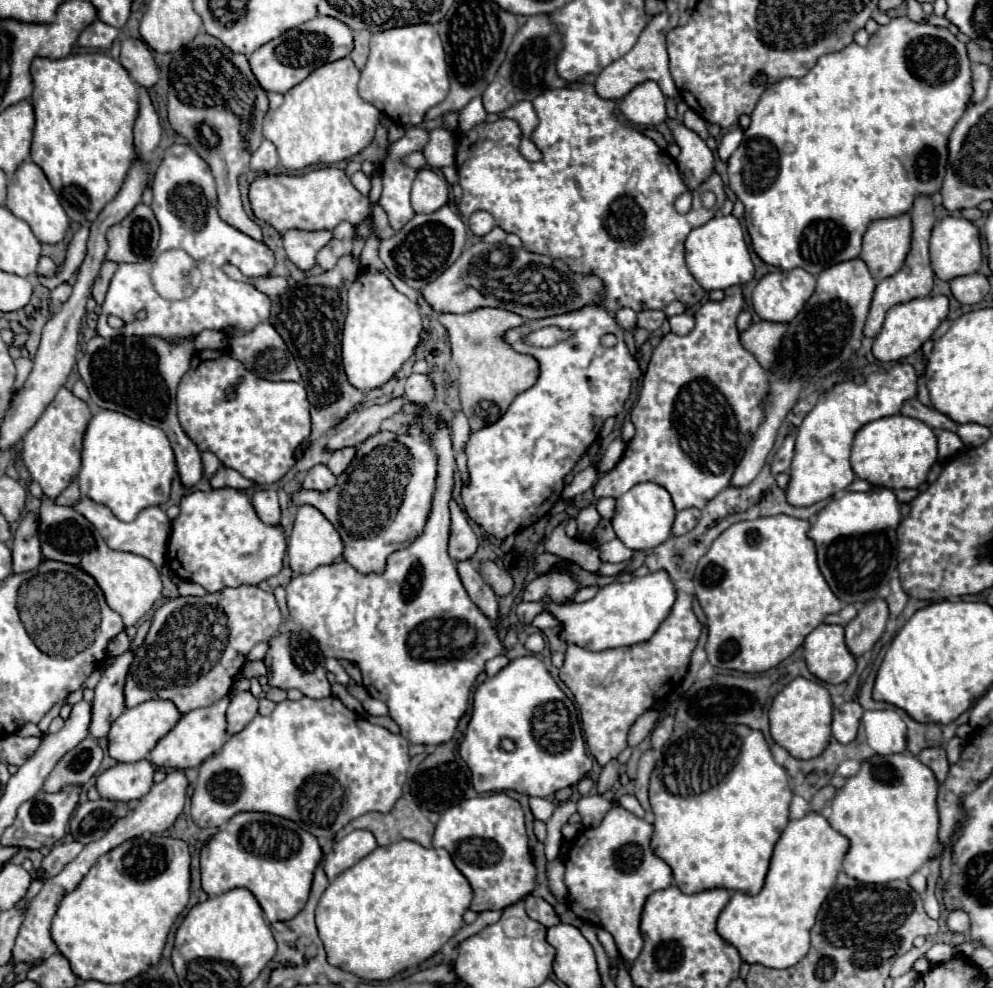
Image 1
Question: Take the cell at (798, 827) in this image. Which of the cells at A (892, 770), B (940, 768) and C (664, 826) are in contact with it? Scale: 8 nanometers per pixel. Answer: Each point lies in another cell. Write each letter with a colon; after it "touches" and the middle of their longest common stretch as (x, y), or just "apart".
A: touches (841, 835)
B: apart
C: touches (767, 868)

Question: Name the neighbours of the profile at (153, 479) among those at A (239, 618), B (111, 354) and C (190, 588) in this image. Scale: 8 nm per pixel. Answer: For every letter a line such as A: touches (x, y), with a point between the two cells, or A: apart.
A: apart
B: touches (149, 425)
C: apart

